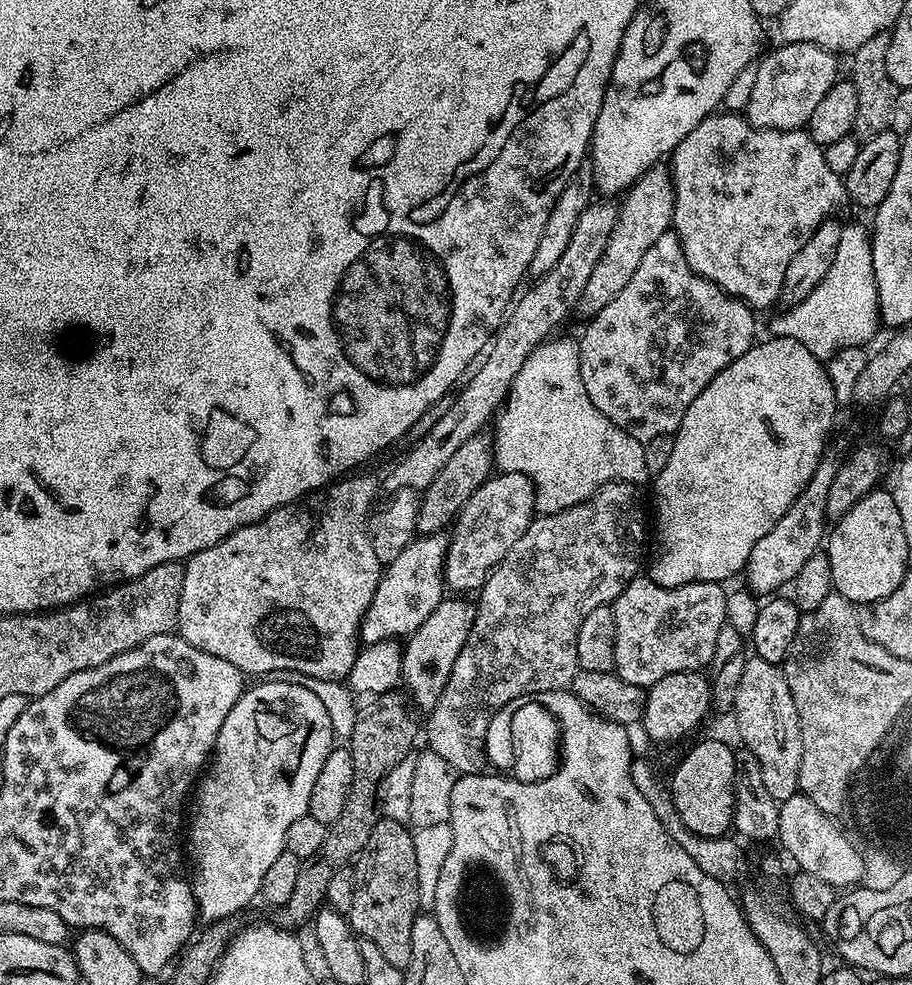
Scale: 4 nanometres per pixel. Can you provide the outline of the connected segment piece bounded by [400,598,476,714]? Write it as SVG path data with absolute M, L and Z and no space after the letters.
M451 598L441 600L439 606L434 610L434 614L430 614L430 618L426 618L426 622L422 622L422 626L418 626L418 630L414 630L414 634L407 637L402 648L400 658L402 684L403 687L408 687L409 693L407 692L407 695L410 697L411 703L417 709L420 707L421 713L424 714L432 712L438 698L442 698L442 690L446 690L446 682L450 682L450 670L454 670L454 661L458 658L458 654L462 654L462 646L466 646L466 638L474 626L474 618L476 617L475 603L468 598L452 599L456 600L451 600Z

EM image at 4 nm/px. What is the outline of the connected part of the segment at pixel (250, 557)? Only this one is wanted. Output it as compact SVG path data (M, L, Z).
M360 474L345 475L333 483L324 485L316 492L309 492L302 500L275 508L269 512L266 518L242 526L238 530L234 530L234 534L230 534L222 542L189 556L184 564L182 594L178 602L178 618L176 619L178 635L186 642L190 642L190 646L194 646L206 654L214 654L214 658L222 658L225 662L230 662L230 666L238 666L240 672L245 674L253 672L256 678L267 677L270 671L294 670L300 674L309 675L310 678L337 682L347 681L350 670L356 661L358 641L360 640L360 623L374 598L374 590L382 575L382 565L377 555L374 554L371 534L368 531L370 513L374 508L372 503L376 500L376 491L379 490L380 484L372 476L356 475Z

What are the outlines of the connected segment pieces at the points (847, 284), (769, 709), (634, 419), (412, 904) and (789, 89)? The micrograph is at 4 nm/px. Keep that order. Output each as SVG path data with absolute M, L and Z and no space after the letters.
M844 224L838 254L830 271L802 302L783 309L781 316L772 320L772 336L794 338L802 342L810 354L822 361L829 361L844 348L859 348L881 327L878 306L878 286L874 282L874 254L872 233L860 224Z
M755 654L747 657L738 684L735 714L736 728L740 731L739 743L758 758L770 798L779 802L800 791L798 770L802 766L802 730L798 722L798 706L794 706L794 694L790 694L781 665L766 662Z
M669 230L650 246L626 287L587 321L588 329L578 340L586 394L590 394L590 402L594 402L614 426L626 430L626 434L636 440L647 442L659 436L672 436L678 426L682 426L690 402L694 402L730 362L742 358L742 354L757 343L756 316L743 300L723 292L713 280L698 276L690 262L686 262L682 242Z
M377 819L366 846L354 864L354 906L350 906L346 914L348 923L360 940L374 942L392 965L403 969L410 966L410 930L421 911L422 887L413 833L405 828L396 820Z
M781 43L779 47L756 64L758 79L750 94L746 119L755 128L777 128L789 132L807 125L810 114L814 114L826 90L836 84L838 56L826 48L819 48L817 44Z

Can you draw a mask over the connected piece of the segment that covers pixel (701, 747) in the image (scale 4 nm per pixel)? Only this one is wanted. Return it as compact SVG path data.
M700 740L680 760L670 787L678 814L694 834L723 836L732 828L736 797L736 753L720 740Z

